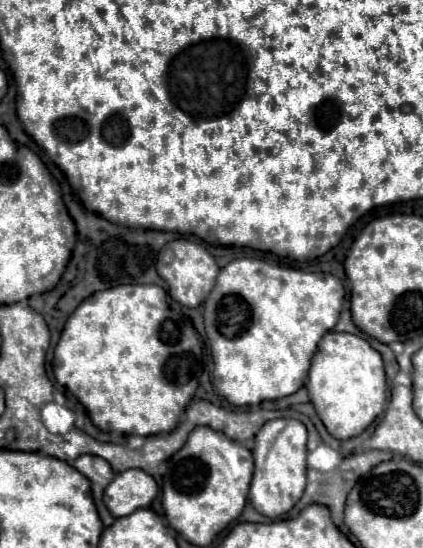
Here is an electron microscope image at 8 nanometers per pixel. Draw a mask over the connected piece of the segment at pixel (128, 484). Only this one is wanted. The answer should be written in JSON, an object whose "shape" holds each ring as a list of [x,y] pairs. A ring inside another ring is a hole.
{"shape":[[[140,468],[118,472],[104,490],[104,504],[112,516],[128,516],[138,508],[148,508],[158,492],[150,474]]]}

